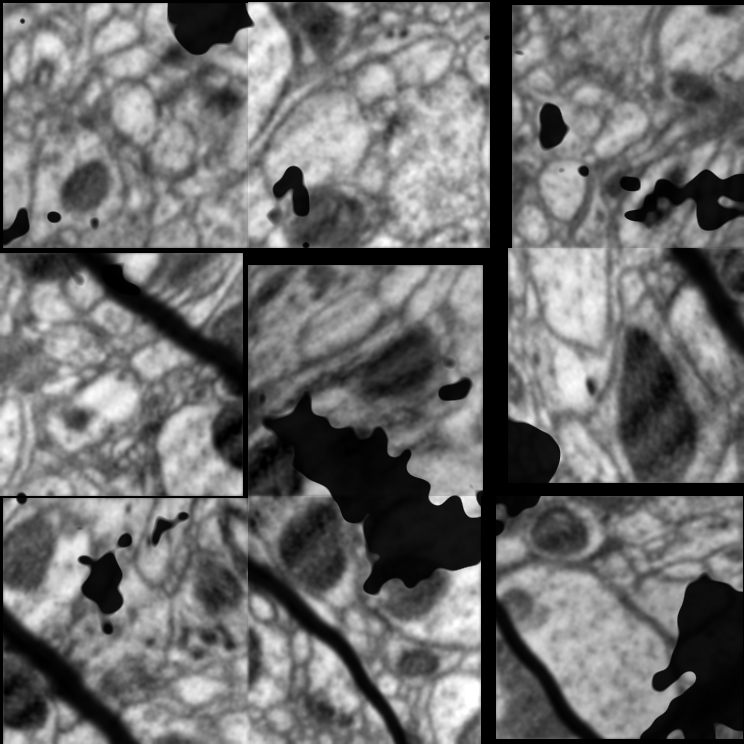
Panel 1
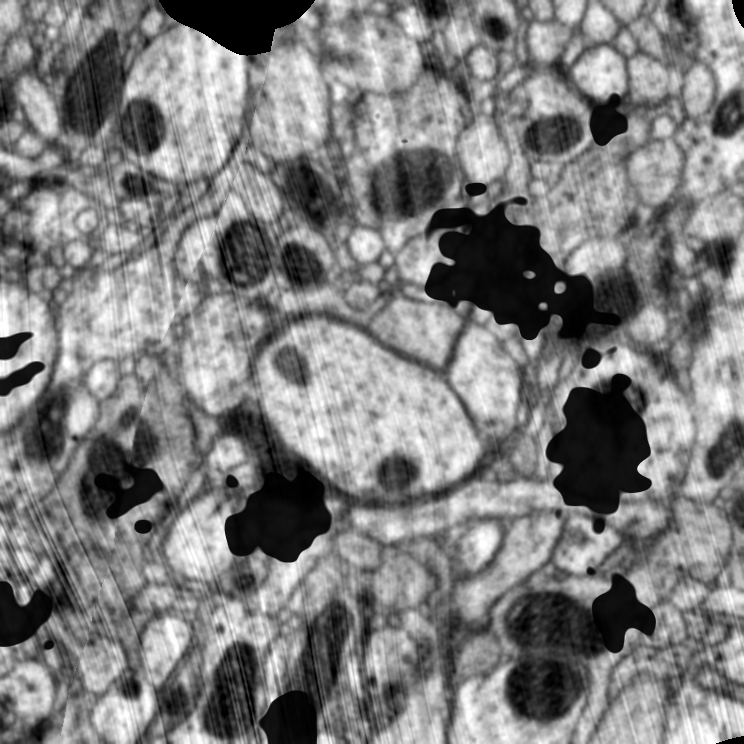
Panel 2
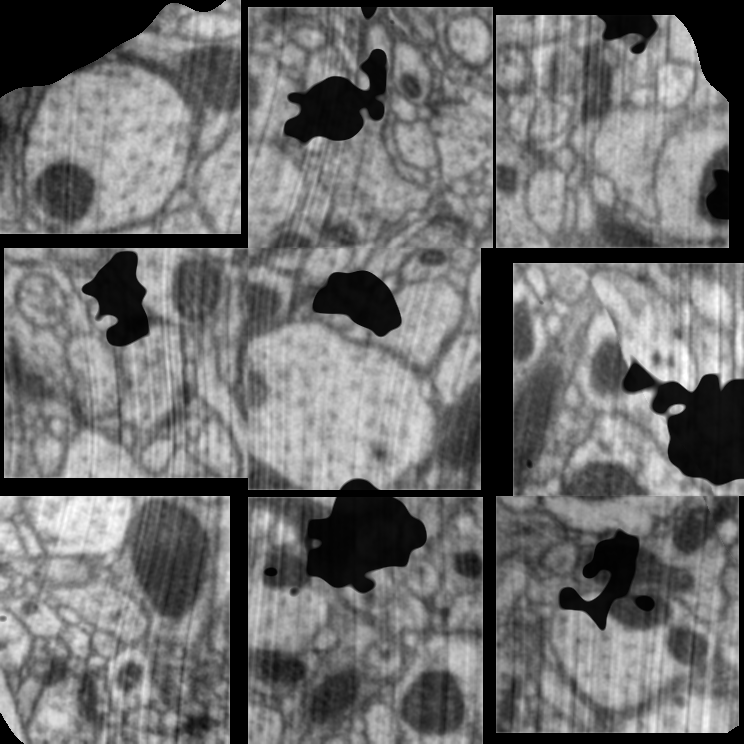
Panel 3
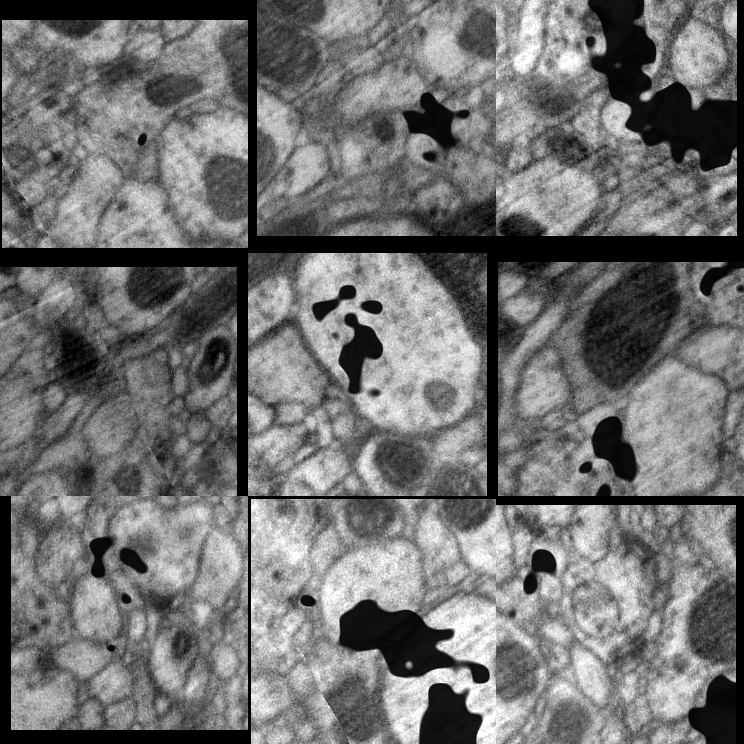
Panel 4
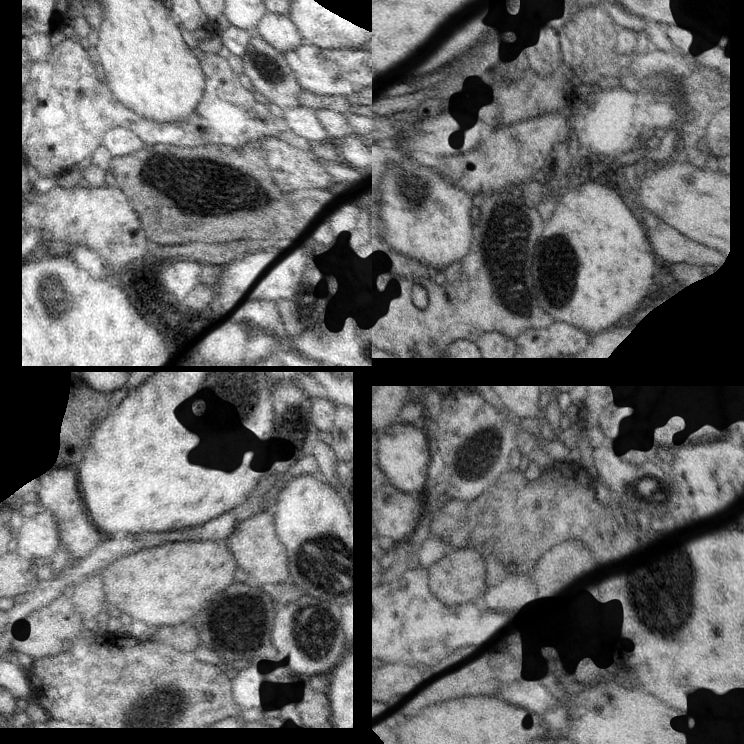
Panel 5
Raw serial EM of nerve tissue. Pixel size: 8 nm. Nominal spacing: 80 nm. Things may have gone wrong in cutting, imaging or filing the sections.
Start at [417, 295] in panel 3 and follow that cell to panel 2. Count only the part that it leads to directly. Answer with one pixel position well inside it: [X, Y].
[420, 331]

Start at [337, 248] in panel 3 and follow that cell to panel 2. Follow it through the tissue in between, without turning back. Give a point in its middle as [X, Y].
[364, 244]

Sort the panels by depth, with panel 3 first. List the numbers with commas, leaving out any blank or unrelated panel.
3, 4, 1, 5, 2

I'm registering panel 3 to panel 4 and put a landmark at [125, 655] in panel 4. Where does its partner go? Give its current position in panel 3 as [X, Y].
[432, 24]

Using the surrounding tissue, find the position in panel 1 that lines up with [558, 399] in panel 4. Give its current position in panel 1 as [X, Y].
[672, 313]

